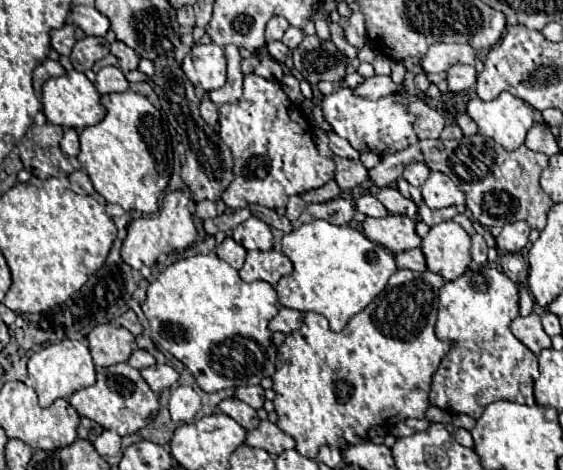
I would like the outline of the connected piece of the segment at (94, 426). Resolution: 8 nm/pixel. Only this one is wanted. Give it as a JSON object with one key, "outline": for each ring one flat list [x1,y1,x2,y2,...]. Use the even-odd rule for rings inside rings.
{"outline":[[81,417,79,429,77,429,77,433,79,433,79,437,81,437,81,439,95,441,95,439,101,435,101,431,103,431,103,427,101,427,99,423,95,423,95,421,87,419,87,417]]}

